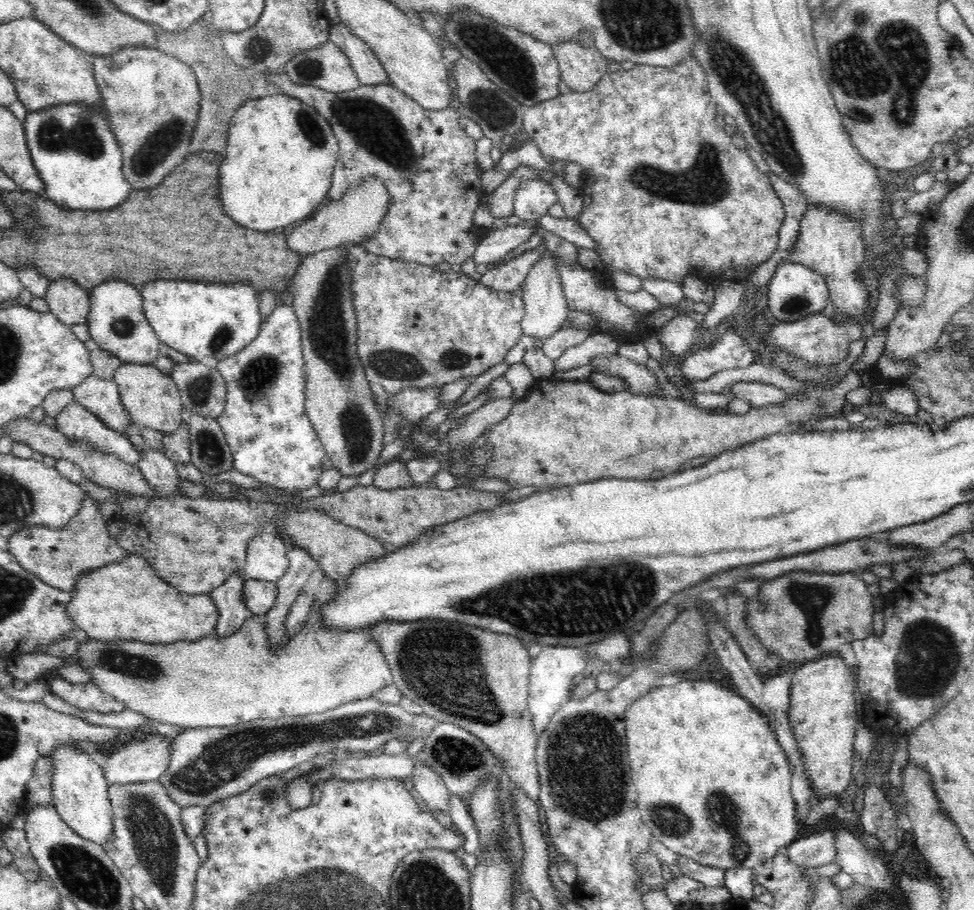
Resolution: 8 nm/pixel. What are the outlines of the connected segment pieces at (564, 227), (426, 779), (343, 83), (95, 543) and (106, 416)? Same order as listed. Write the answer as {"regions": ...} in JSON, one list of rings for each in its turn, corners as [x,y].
{"regions":[[[[546,212],[539,219],[539,224],[544,230],[553,232],[554,235],[560,236],[575,246],[593,250],[599,248],[599,245],[588,237],[588,233],[578,225],[578,221],[576,220],[568,217],[555,218]]],[[[416,762],[414,766],[414,774],[412,774],[413,786],[426,802],[430,811],[441,810],[444,814],[448,814],[448,800],[450,800],[450,791],[446,788],[441,776],[428,768],[421,762]]],[[[330,40],[296,54],[284,71],[294,84],[317,86],[332,93],[356,90],[361,85],[346,53]]],[[[84,495],[80,510],[70,519],[66,526],[59,529],[45,526],[28,526],[20,529],[12,534],[12,537],[8,538],[8,550],[16,557],[16,560],[24,567],[24,570],[35,574],[46,585],[74,594],[77,586],[76,582],[80,580],[80,576],[84,576],[86,572],[92,572],[92,570],[112,564],[112,562],[118,562],[118,560],[122,560],[122,558],[126,558],[129,555],[128,551],[116,541],[116,537],[112,538],[108,534],[106,526],[113,520],[105,520],[102,517],[100,504],[102,502],[98,503],[90,496]]],[[[94,374],[86,379],[82,385],[72,391],[75,402],[95,414],[112,430],[128,434],[128,426],[133,420],[122,405],[116,382],[103,380]]]]}

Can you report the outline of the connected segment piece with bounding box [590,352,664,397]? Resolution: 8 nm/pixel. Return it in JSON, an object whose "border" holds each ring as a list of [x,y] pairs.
{"border":[[[619,352],[608,354],[608,356],[596,356],[590,365],[592,365],[592,372],[612,373],[624,379],[629,386],[628,392],[664,397],[663,394],[659,394],[663,378],[653,375],[646,369],[646,364],[640,366],[624,358]]]}

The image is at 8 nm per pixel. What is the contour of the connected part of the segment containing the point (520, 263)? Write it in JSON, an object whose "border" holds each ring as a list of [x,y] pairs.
{"border":[[[546,244],[536,246],[534,250],[528,250],[524,254],[520,254],[517,258],[513,258],[505,265],[488,269],[481,276],[480,282],[486,287],[504,292],[519,292],[522,284],[526,279],[526,274],[532,270],[532,266],[543,258],[547,252]]]}

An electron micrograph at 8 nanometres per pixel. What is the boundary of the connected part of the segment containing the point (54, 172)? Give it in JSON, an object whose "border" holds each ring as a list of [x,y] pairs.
{"border":[[[64,103],[29,111],[23,123],[34,167],[44,181],[44,197],[68,210],[108,210],[128,198],[131,185],[123,174],[122,150],[105,107]]]}

